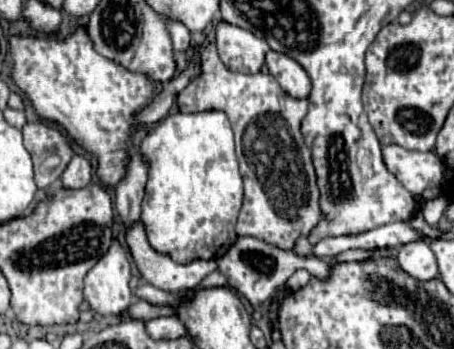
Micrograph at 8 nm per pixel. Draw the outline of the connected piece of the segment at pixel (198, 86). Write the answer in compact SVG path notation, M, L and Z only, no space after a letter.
M208 43L202 49L202 73L186 89L178 93L178 107L182 113L202 113L202 111L224 111L230 119L236 137L236 155L240 161L240 173L244 177L244 205L238 215L236 233L256 237L278 249L292 251L300 237L308 237L310 231L322 219L322 207L318 205L318 185L316 171L312 165L310 147L304 143L300 125L308 113L308 99L290 97L270 73L242 75L232 73L220 61L216 45Z

